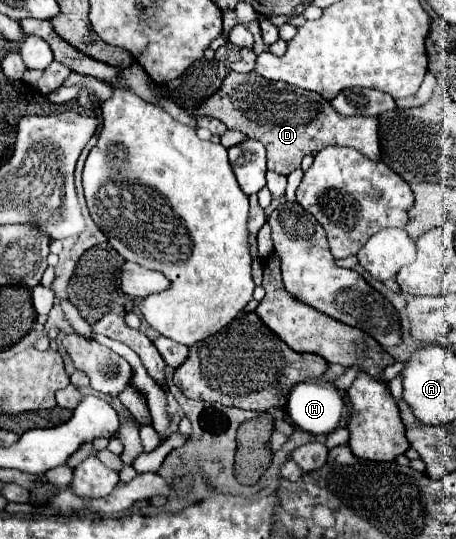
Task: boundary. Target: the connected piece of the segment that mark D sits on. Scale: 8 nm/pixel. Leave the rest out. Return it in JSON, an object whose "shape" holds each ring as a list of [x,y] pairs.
{"shape":[[[229,71],[221,89],[201,107],[201,115],[211,115],[227,125],[261,141],[267,147],[267,169],[289,175],[301,167],[301,159],[329,145],[353,147],[369,159],[379,159],[379,117],[341,117],[321,95],[279,81],[267,81],[255,73]]]}

